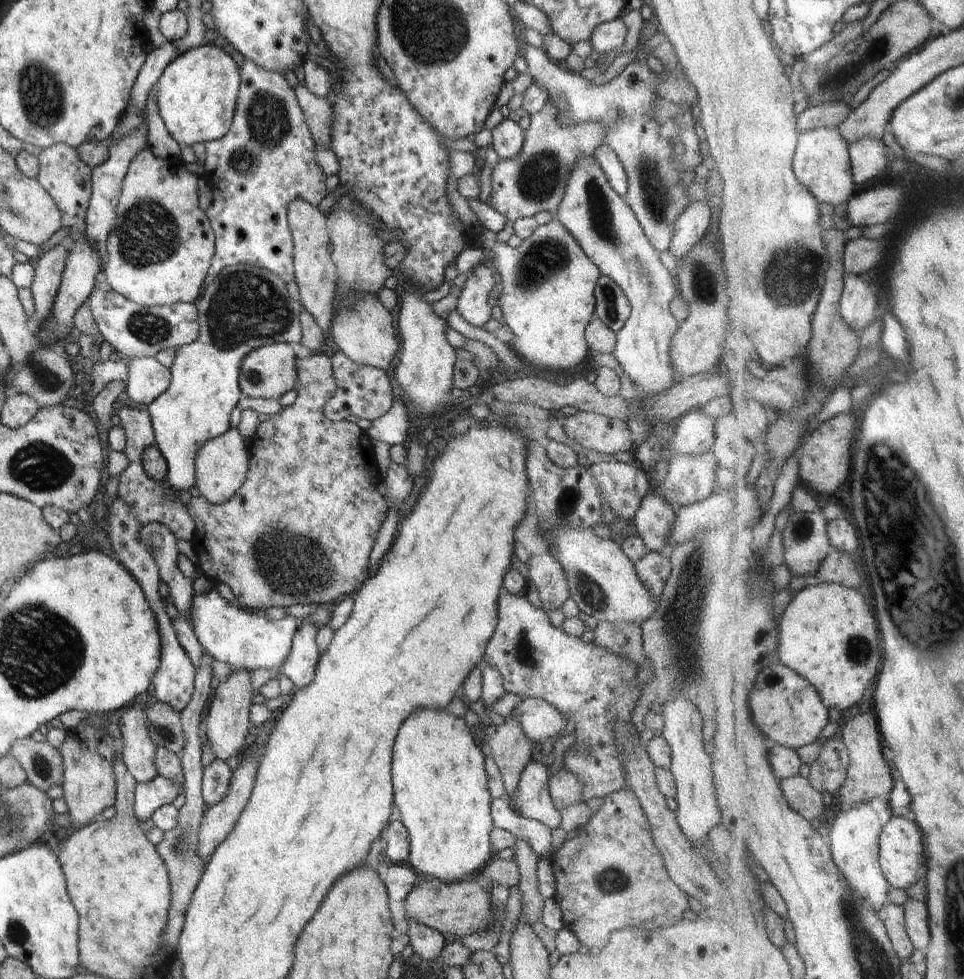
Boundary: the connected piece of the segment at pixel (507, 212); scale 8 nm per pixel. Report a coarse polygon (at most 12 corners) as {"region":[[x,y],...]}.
{"region":[[531,117],[520,154],[492,170],[489,206],[510,222],[555,214],[600,122]]}

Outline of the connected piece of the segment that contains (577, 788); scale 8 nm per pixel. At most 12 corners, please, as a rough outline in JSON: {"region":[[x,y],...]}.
{"region":[[566,768],[548,782],[558,811],[582,800],[582,784]]}

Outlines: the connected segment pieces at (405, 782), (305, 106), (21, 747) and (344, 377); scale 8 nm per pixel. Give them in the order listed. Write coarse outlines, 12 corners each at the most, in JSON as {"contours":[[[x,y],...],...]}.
{"contours":[[[416,710],[392,758],[418,875],[494,859],[485,756],[462,718]],[[300,82],[293,92],[312,139],[331,150],[331,100]],[[17,739],[9,755],[40,791],[63,784],[62,756],[47,741]],[[331,357],[335,394],[331,422],[385,416],[394,404],[387,374]]]}

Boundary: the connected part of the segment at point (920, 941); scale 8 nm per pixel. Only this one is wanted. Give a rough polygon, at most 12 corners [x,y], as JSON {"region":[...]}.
{"region":[[909,898],[907,928],[915,948],[932,942],[927,903]]}

